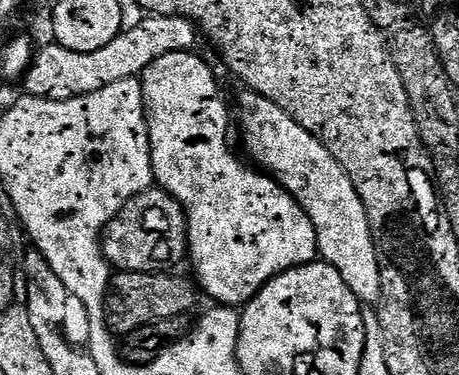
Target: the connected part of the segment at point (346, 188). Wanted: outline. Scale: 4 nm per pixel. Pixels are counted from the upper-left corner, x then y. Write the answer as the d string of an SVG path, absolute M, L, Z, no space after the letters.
M258 95L252 98L251 121L259 128L259 153L267 157L268 163L276 169L274 172L282 178L286 188L297 195L303 208L307 210L319 233L322 260L328 265L336 265L344 277L356 286L375 285L378 281L380 284L381 249L377 244L377 233L351 174L316 134L298 125L274 101Z

